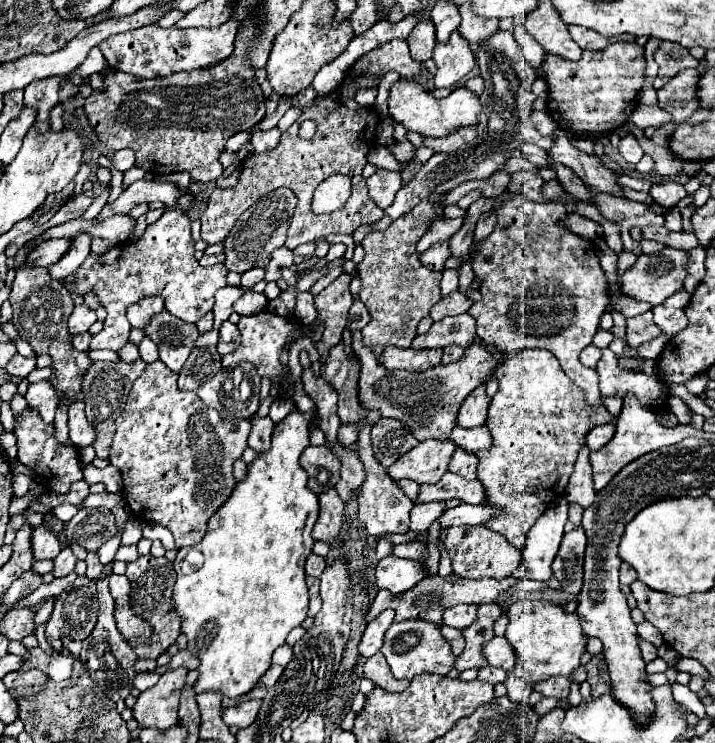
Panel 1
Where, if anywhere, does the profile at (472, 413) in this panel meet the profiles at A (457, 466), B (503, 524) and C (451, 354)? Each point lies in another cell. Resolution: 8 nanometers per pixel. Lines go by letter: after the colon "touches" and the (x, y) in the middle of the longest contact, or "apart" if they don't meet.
A: apart
B: touches (487, 411)
C: apart

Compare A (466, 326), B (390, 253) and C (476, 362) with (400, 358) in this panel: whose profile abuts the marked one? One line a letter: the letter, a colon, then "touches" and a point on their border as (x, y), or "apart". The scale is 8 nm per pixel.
A: touches (425, 347)
B: touches (392, 345)
C: touches (402, 368)

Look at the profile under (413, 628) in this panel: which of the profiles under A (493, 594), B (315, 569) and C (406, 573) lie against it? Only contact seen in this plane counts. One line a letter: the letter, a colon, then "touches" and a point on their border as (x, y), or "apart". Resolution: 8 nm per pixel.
A: touches (418, 619)
B: apart
C: apart

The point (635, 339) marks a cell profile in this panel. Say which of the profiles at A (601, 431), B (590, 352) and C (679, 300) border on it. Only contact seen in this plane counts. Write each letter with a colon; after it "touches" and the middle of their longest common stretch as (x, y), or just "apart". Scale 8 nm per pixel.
A: apart
B: apart
C: touches (656, 322)

